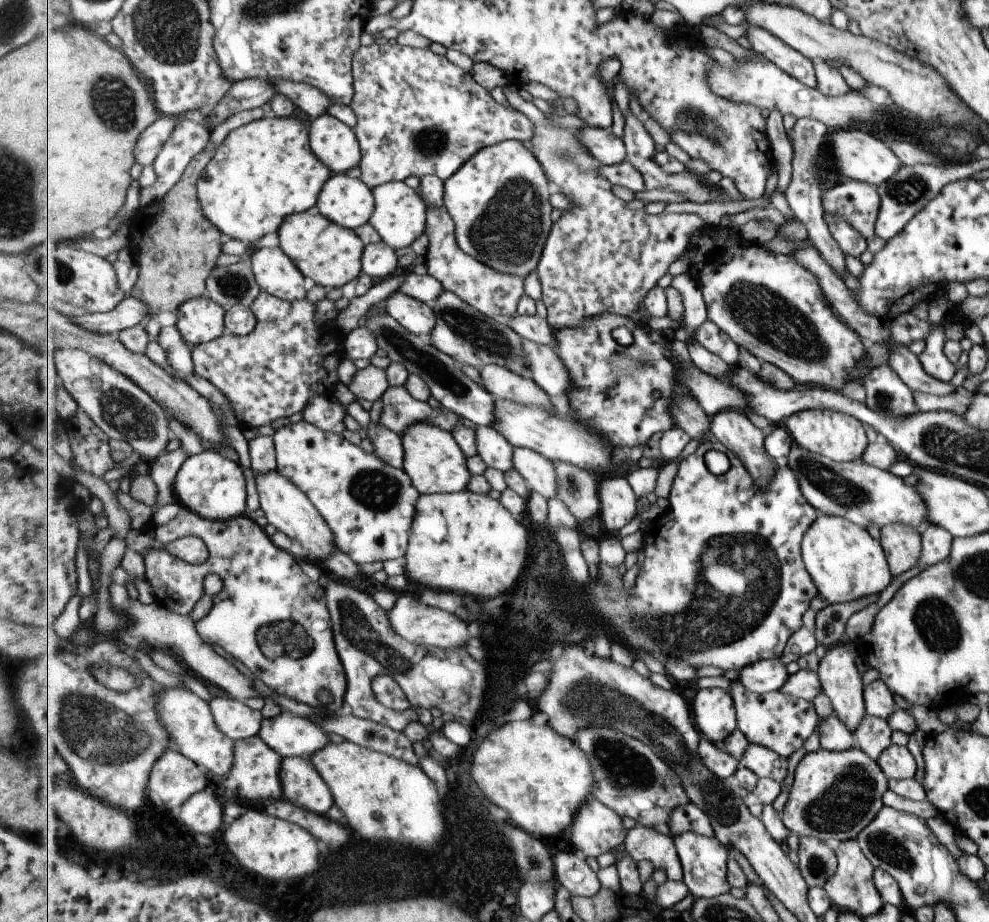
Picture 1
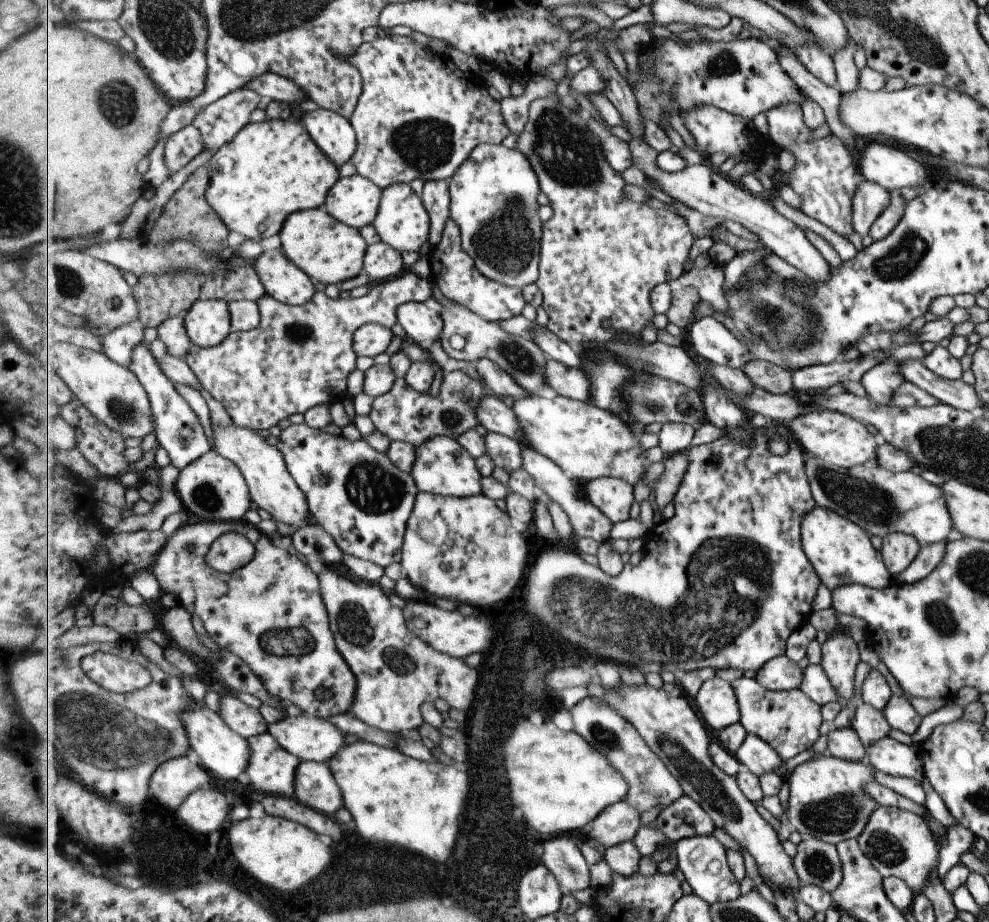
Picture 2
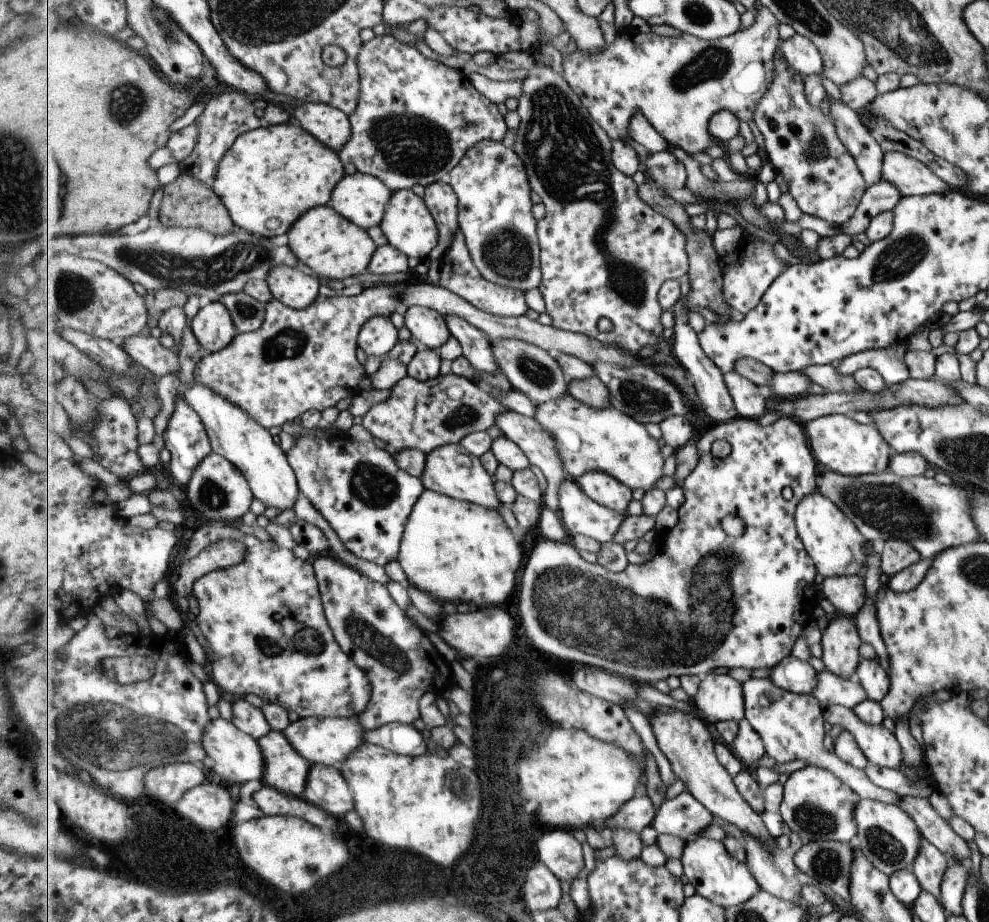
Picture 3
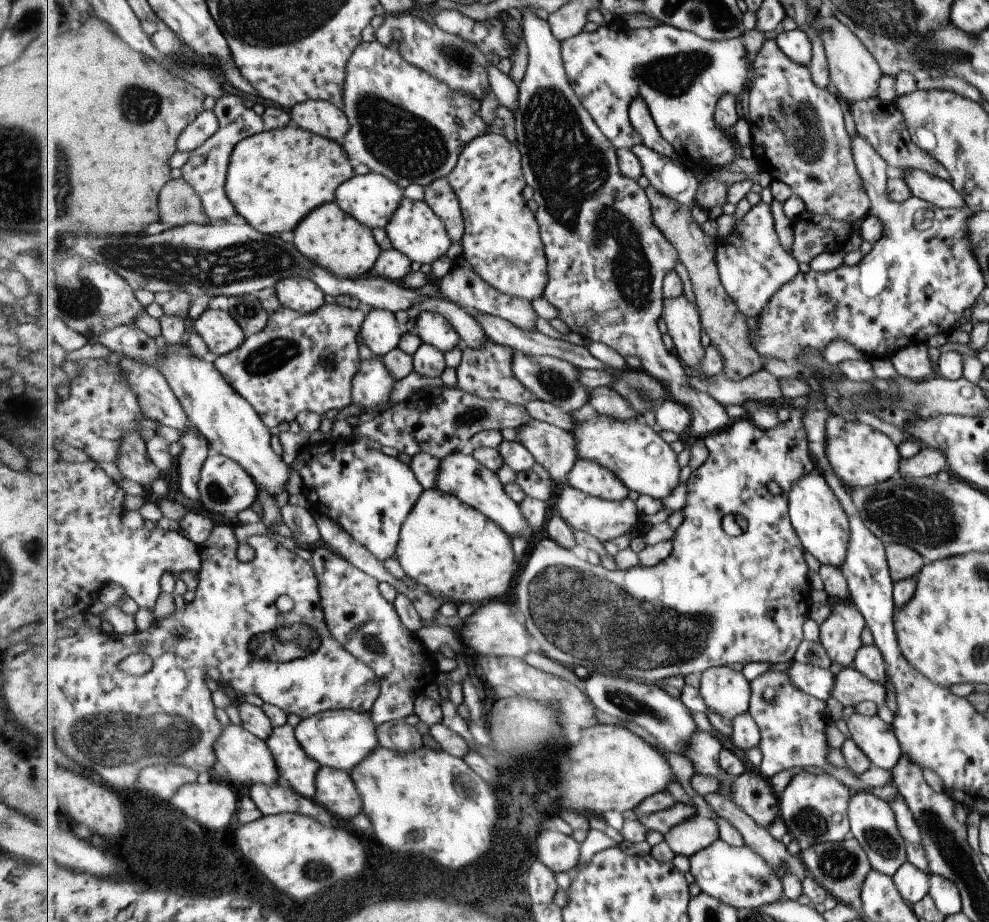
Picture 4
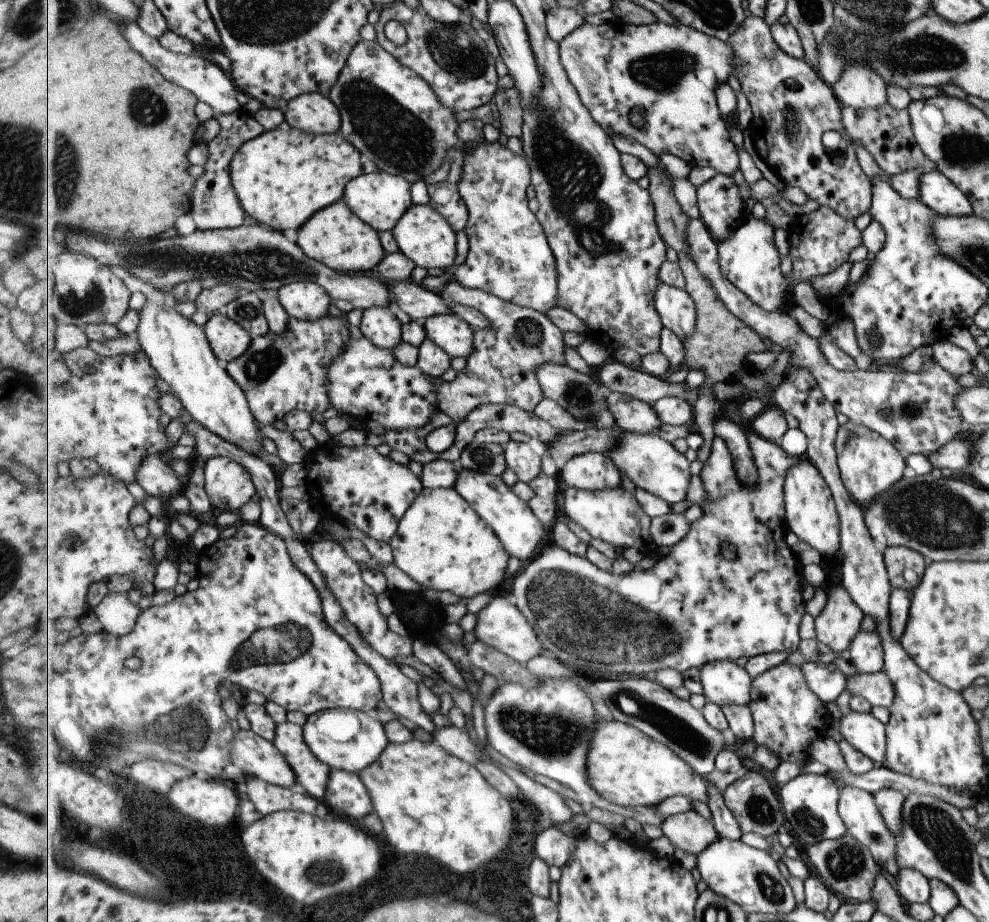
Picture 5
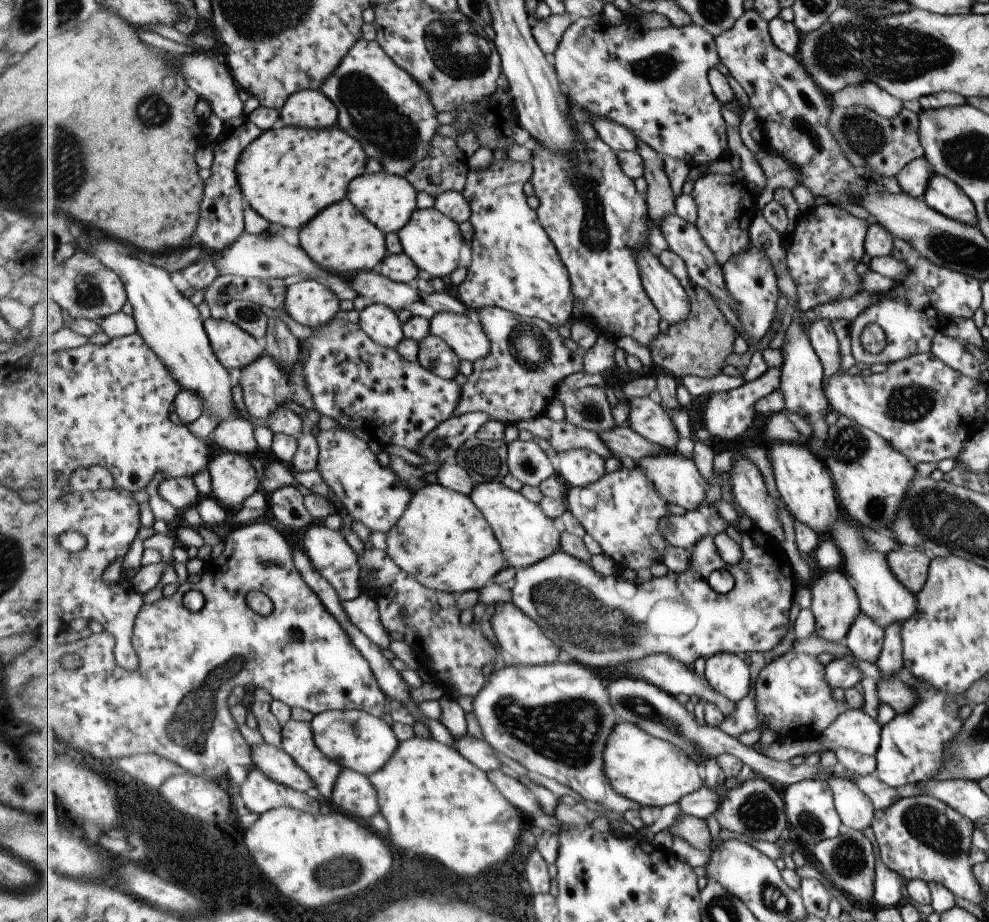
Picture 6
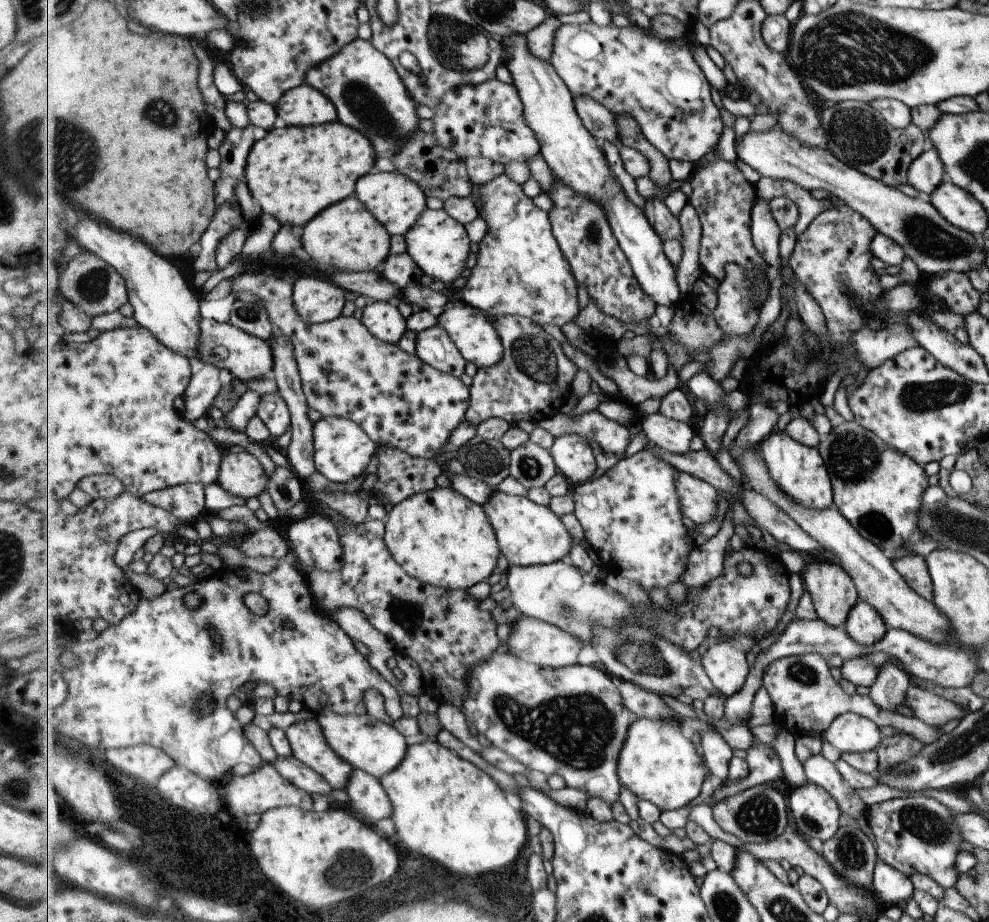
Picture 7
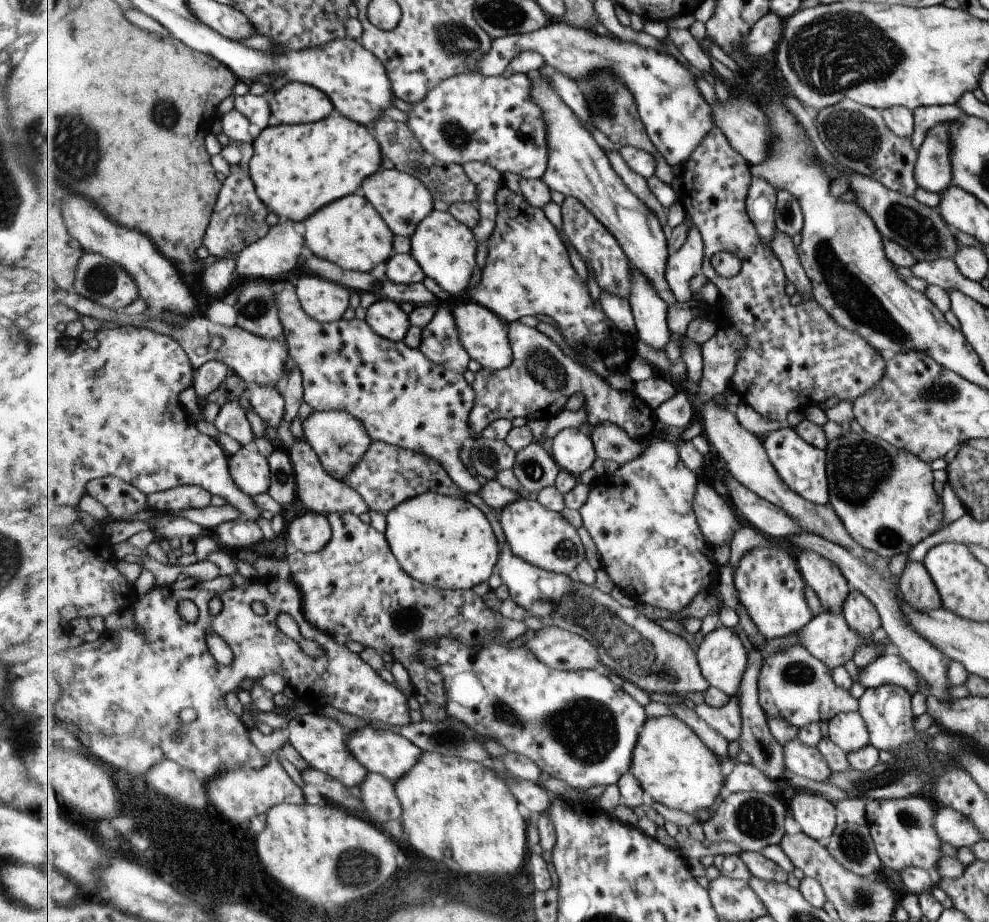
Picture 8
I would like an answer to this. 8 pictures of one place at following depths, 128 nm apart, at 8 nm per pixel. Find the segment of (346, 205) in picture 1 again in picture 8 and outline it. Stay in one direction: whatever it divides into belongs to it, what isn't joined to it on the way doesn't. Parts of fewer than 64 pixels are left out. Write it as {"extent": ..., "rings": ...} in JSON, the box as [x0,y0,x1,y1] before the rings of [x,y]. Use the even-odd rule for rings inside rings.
{"extent":[360,168,434,238],"rings":[[[397,168],[382,169],[376,175],[365,179],[360,193],[381,213],[395,236],[410,238],[415,234],[417,227],[434,211],[434,198],[427,185],[419,178]]]}

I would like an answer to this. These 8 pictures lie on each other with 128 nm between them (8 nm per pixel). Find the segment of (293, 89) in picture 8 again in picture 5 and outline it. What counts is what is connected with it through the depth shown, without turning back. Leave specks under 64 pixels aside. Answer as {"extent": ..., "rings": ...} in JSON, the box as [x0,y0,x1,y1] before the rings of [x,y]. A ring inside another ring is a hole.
{"extent":[285,93,342,135],"rings":[[[323,93],[293,99],[285,112],[288,124],[314,135],[335,134],[342,128],[340,108]]]}

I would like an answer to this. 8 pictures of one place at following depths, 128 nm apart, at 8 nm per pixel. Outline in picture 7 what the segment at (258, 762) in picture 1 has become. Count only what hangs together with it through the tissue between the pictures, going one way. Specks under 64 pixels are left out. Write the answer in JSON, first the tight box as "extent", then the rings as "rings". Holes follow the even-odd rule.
{"extent":[285,718,355,790],"rings":[[[317,718],[295,721],[285,733],[291,754],[321,773],[335,790],[347,788],[355,769],[332,749]]]}

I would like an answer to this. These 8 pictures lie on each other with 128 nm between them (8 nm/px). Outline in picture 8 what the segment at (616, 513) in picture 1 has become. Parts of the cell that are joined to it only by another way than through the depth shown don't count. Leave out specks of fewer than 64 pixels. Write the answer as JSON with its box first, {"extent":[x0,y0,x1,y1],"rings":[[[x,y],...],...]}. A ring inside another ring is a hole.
{"extent":[548,428,598,478],"rings":[[[578,428],[559,431],[550,441],[548,448],[560,468],[576,478],[587,472],[598,457],[591,436]]]}

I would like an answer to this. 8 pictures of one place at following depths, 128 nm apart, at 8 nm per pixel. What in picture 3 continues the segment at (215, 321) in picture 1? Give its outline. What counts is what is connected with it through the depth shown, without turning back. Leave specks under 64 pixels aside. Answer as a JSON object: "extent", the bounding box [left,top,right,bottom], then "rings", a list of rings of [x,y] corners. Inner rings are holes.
{"extent":[190,301,238,353],"rings":[[[221,301],[201,306],[190,327],[197,342],[209,353],[228,348],[238,336],[232,314]]]}

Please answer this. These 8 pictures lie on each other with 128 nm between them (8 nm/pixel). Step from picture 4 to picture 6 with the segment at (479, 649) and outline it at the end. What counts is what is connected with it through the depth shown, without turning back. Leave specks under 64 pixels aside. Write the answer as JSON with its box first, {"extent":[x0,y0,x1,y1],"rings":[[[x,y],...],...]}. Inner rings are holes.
{"extent":[489,602,561,665],"rings":[[[500,602],[495,604],[494,614],[489,620],[498,644],[511,659],[521,665],[549,665],[557,660],[561,646],[515,603]]]}

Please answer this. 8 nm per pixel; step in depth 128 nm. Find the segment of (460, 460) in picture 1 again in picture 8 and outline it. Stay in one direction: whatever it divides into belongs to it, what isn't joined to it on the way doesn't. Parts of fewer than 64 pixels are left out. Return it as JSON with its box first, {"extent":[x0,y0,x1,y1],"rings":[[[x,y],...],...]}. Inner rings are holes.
{"extent":[498,497,585,576],"rings":[[[521,497],[508,504],[498,512],[498,519],[512,551],[539,568],[571,576],[585,560],[585,546],[577,528],[562,513],[542,505],[535,497]]]}

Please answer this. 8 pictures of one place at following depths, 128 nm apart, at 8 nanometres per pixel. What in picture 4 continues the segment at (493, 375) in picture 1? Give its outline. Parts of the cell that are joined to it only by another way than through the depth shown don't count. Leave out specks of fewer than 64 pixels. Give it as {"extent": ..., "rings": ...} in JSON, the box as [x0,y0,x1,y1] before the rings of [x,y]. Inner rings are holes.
{"extent":[408,299,489,350],"rings":[[[433,299],[424,301],[408,312],[411,322],[416,322],[416,318],[421,311],[440,312],[444,317],[447,317],[447,320],[452,322],[461,335],[464,347],[477,350],[483,348],[489,340],[481,323],[453,302],[434,301]]]}

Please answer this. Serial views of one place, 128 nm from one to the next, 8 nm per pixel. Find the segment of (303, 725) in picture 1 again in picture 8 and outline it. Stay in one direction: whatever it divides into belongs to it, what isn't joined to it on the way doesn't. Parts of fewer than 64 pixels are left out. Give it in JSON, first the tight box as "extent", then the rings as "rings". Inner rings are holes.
{"extent":[347,723,424,784],"rings":[[[371,723],[362,729],[355,729],[352,735],[348,736],[347,744],[353,756],[363,763],[365,768],[368,768],[369,773],[382,774],[394,784],[408,775],[408,772],[419,763],[421,755],[424,754],[424,750],[409,740],[409,737],[395,732],[391,727]]]}

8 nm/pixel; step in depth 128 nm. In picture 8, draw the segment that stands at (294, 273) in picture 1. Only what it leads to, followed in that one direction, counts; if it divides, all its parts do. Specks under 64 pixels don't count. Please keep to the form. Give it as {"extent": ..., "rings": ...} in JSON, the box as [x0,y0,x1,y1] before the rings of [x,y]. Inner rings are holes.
{"extent":[296,274,351,323],"rings":[[[317,274],[301,277],[296,291],[305,312],[322,323],[341,320],[349,310],[351,290]]]}

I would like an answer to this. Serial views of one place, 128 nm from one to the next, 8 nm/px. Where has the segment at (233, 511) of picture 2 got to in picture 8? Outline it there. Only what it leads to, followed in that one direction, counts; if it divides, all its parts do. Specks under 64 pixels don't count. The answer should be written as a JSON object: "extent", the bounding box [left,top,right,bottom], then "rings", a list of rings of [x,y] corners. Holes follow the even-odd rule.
{"extent":[229,446,272,496],"rings":[[[253,446],[240,448],[229,457],[233,480],[249,496],[268,492],[272,486],[272,468],[269,459]]]}

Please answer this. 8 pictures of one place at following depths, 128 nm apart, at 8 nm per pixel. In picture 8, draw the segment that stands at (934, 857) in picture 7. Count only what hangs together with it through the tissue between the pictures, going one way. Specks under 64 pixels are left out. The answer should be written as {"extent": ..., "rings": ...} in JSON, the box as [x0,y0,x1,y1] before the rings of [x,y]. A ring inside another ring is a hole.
{"extent":[864,794,942,884],"rings":[[[923,794],[898,799],[873,799],[864,805],[865,825],[881,866],[898,873],[904,868],[915,867],[931,874],[934,884],[938,884],[941,878],[935,874],[934,868],[942,857],[942,842],[934,829],[935,807],[936,805]]]}

